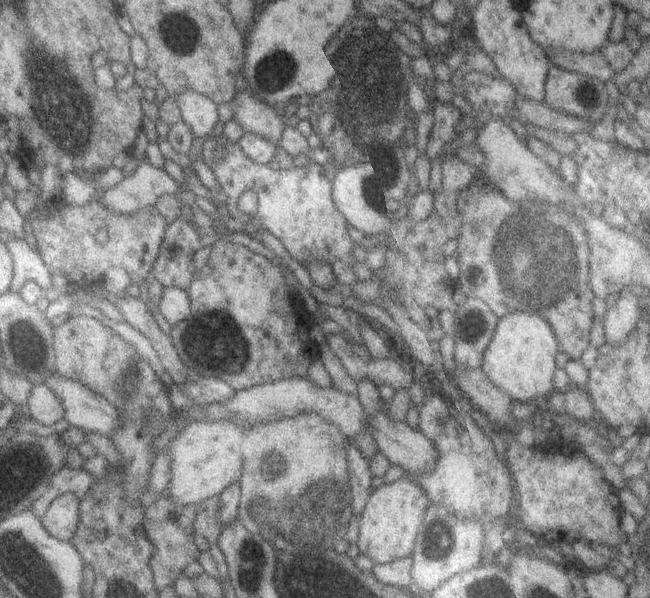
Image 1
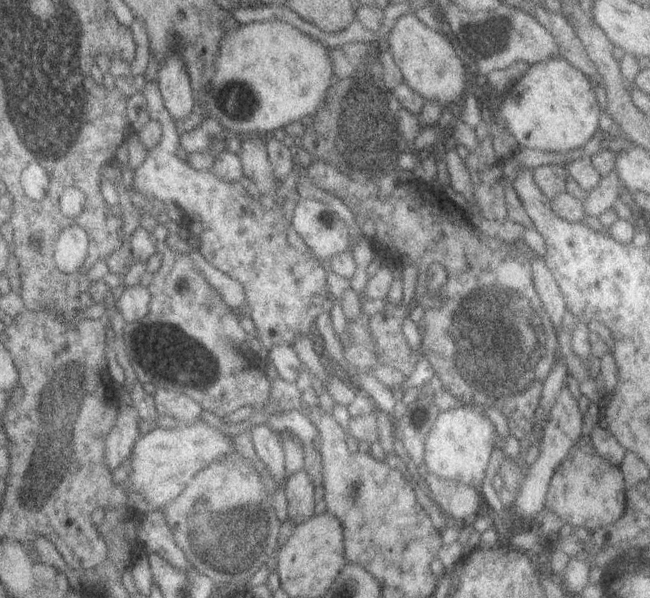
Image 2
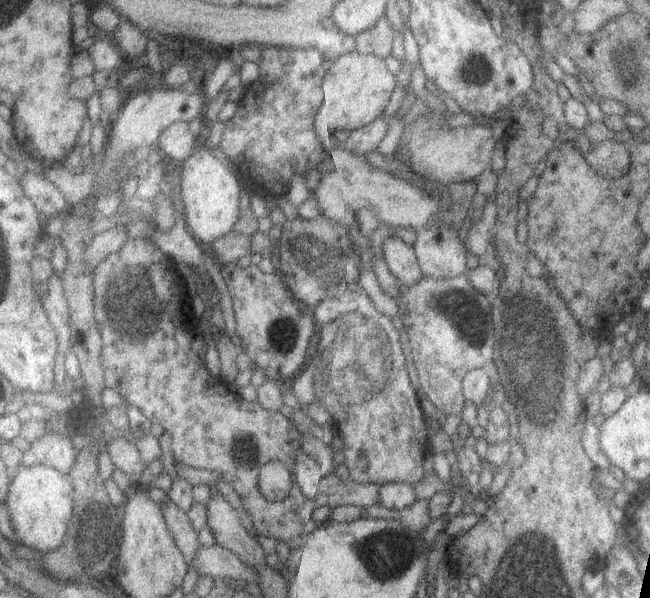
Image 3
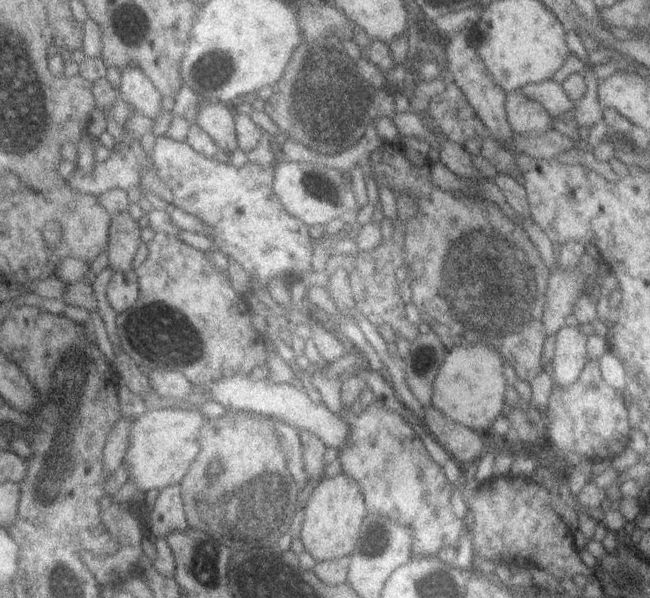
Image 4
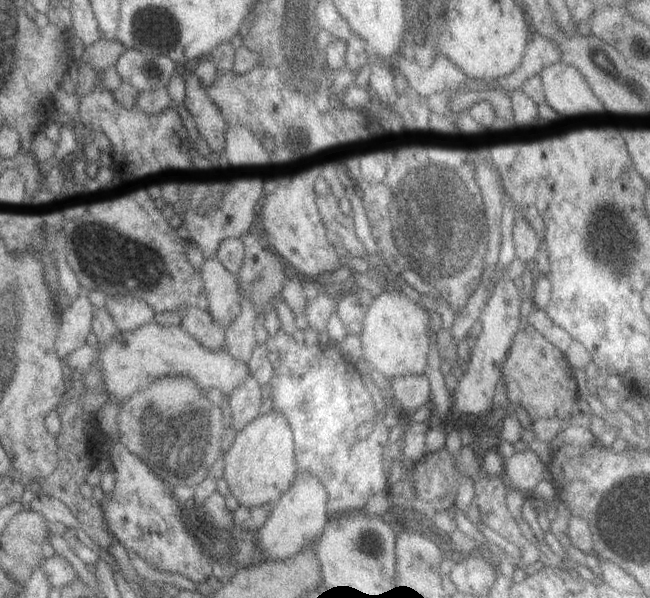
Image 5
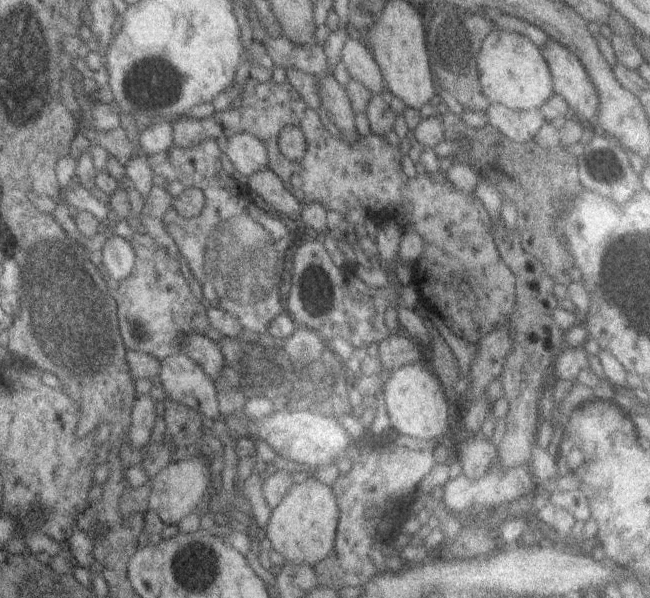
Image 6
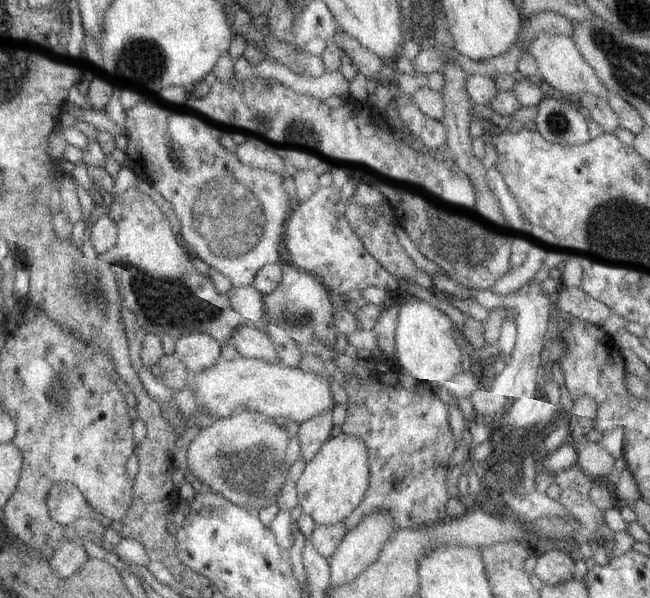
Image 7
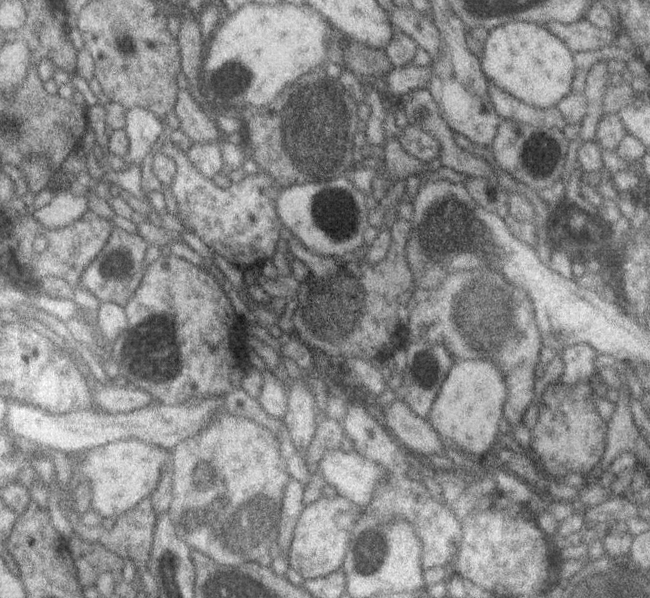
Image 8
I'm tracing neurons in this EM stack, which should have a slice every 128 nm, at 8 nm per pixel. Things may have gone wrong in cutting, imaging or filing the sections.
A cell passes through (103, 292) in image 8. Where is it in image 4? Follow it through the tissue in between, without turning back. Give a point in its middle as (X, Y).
(124, 234)

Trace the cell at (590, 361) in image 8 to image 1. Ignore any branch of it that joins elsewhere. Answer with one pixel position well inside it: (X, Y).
(619, 321)

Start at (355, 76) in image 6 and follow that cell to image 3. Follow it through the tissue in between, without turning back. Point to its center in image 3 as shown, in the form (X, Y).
(186, 535)

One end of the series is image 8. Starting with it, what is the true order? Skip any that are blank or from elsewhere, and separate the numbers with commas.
8, 1, 4, 2, 5, 7, 3, 6

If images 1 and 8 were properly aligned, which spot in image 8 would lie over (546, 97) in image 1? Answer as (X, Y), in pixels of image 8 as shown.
(497, 149)

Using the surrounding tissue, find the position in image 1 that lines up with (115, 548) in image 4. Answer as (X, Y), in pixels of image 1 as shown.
(170, 556)

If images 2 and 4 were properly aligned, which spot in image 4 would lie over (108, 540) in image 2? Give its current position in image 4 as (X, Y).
(124, 527)

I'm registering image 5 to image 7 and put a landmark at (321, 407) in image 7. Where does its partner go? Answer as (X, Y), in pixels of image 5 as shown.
(247, 383)

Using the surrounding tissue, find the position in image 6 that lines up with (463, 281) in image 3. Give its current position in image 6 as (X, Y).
(155, 363)

